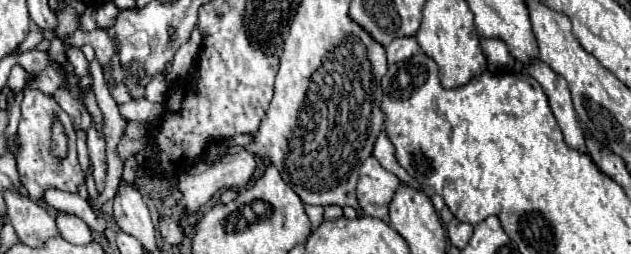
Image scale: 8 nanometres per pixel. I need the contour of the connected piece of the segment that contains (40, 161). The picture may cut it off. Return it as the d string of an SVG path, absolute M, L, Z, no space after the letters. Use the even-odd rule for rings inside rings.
M24 89L24 97L20 103L20 125L18 125L18 139L16 139L16 163L18 163L18 173L22 179L22 185L26 187L28 195L34 201L44 201L42 193L46 187L54 187L60 191L68 191L68 193L76 193L78 191L78 183L84 181L84 173L82 167L78 163L78 155L76 155L76 131L74 125L68 117L68 113L56 103L56 99L52 95L42 93L40 89ZM52 115L56 115L64 127L66 127L66 135L68 135L68 157L64 161L56 161L52 155L48 155L50 149L50 121Z

